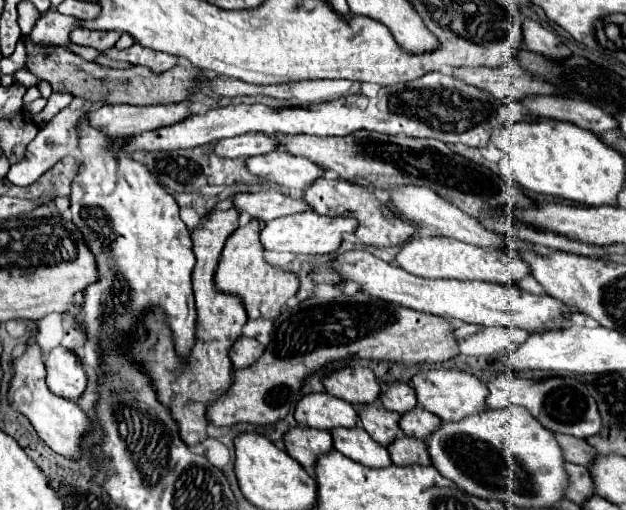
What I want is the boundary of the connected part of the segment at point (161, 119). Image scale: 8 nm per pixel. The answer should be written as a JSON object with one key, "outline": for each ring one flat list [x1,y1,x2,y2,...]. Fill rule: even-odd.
{"outline":[[158,103,158,105,104,105,96,111,88,113,90,125,98,127,100,131,124,137,136,135,152,129,162,129,176,125,192,115,186,103]]}

